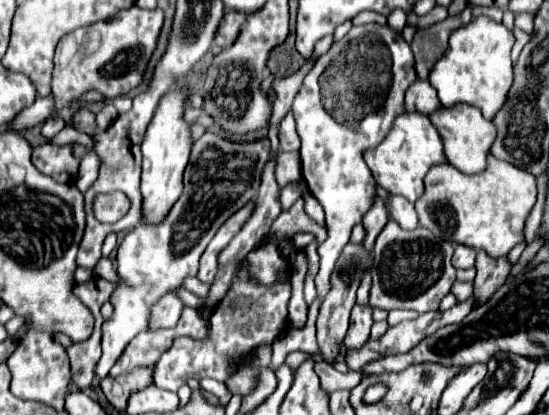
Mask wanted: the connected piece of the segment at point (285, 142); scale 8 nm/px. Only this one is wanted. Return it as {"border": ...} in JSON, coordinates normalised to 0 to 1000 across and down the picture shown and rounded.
{"border":[[[525,270],[510,299],[510,357],[543,357],[546,352],[546,333],[539,323],[539,299],[536,299],[536,280],[532,270]]]}

